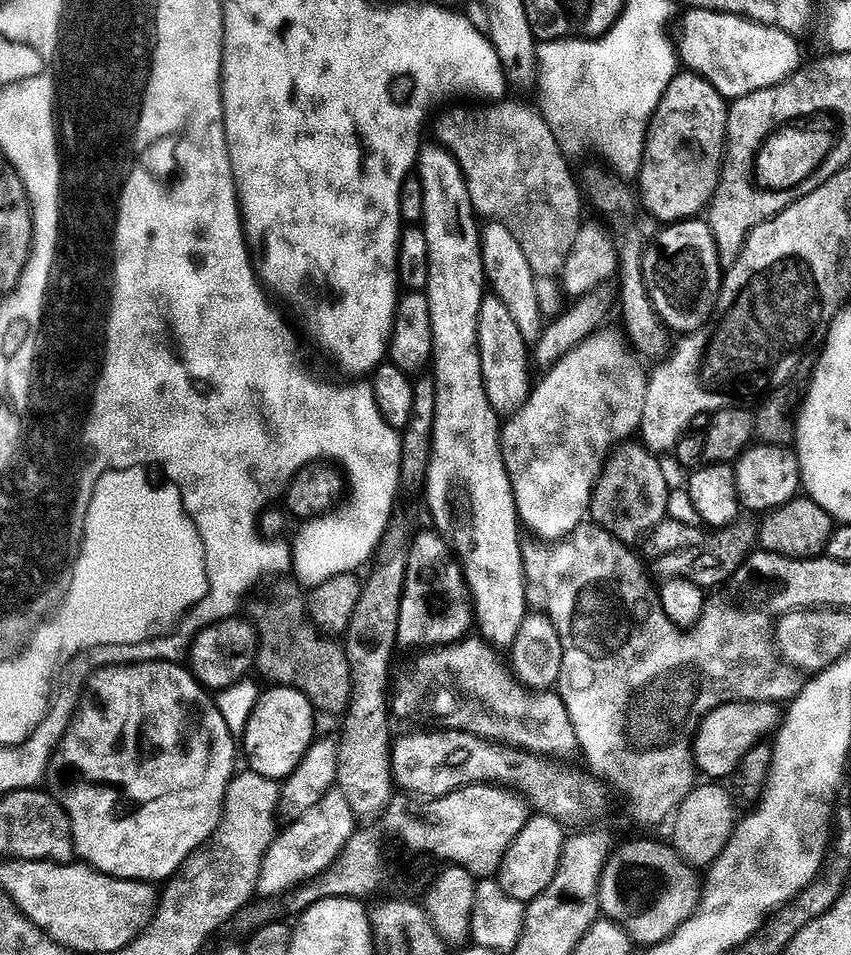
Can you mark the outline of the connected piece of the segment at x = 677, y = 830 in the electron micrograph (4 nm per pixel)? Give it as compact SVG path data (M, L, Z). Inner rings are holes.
M714 782L705 785L693 787L691 794L676 809L674 819L671 821L671 824L673 823L671 847L680 860L696 870L707 869L719 858L722 850L726 850L738 823L738 815L736 816L738 804L728 790Z

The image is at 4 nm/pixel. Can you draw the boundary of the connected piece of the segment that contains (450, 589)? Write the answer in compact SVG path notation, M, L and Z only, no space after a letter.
M432 530L420 532L411 537L408 549L408 573L404 583L404 597L400 602L400 617L398 618L398 630L396 639L401 645L412 646L414 650L435 648L437 645L454 644L469 635L470 628L470 600L466 595L465 585L459 571L451 572L448 567L453 567L454 560L450 555L450 549L444 540Z

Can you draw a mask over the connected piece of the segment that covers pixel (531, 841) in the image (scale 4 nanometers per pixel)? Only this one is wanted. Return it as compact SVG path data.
M536 814L528 819L500 863L498 881L510 899L527 906L542 894L542 890L546 890L546 886L550 886L550 882L554 882L565 841L566 828L555 816Z

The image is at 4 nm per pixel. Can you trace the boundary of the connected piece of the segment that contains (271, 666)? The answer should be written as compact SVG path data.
M284 580L272 588L265 604L256 608L256 628L260 631L260 668L264 676L273 685L281 688L293 688L312 703L317 713L329 712L330 715L339 717L347 712L348 703L352 700L352 671L348 654L343 643L335 644L335 639L321 633L320 629L312 623L303 599L299 600L300 588L290 581Z

